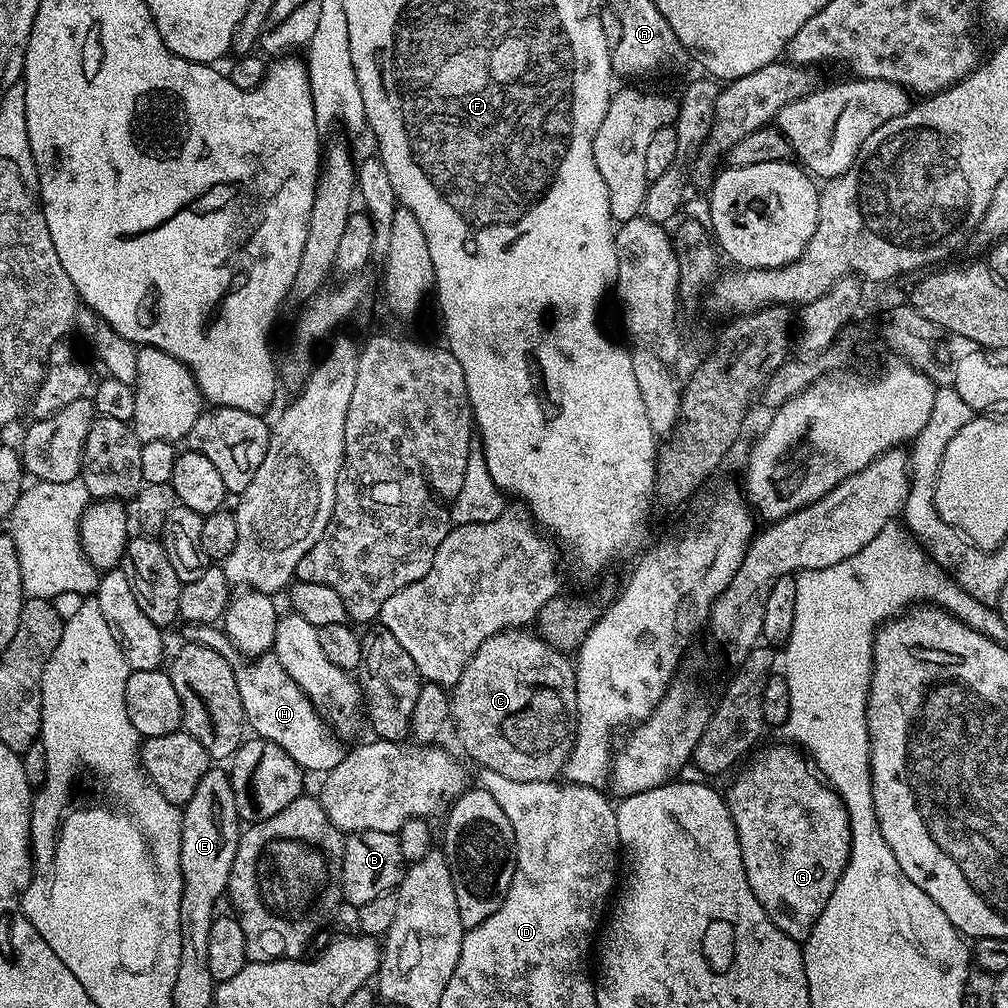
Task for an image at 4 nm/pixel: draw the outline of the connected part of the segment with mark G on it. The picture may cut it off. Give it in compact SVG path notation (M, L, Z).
M784 742L779 743L774 745L773 748L766 749L745 770L744 777L737 784L729 786L728 792L726 791L726 799L730 814L734 818L734 826L738 830L738 842L742 850L742 864L746 870L746 878L750 882L750 890L754 890L754 898L758 898L758 902L762 902L762 910L766 910L766 914L772 919L774 926L778 926L778 930L785 932L792 940L803 942L808 939L808 935L814 930L822 910L826 910L826 906L830 902L830 894L834 894L834 886L838 886L838 878L842 878L842 874L848 865L850 850L852 849L850 818L846 806L840 801L840 795L817 775L813 765L806 759L805 753L799 747L789 746Z

